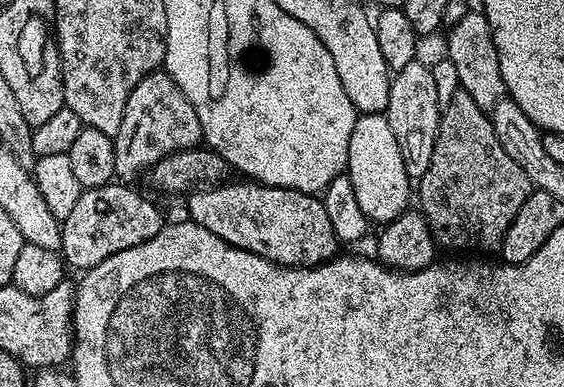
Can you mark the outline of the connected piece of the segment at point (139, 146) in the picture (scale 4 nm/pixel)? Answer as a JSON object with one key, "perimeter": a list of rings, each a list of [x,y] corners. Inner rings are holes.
{"perimeter":[[[159,69],[150,75],[145,75],[136,85],[136,89],[132,89],[124,109],[124,121],[120,121],[120,129],[112,138],[116,149],[114,174],[122,181],[134,181],[130,179],[136,178],[141,171],[142,174],[149,172],[150,168],[155,167],[164,157],[189,147],[197,147],[203,142],[200,117],[196,117],[196,109],[192,109],[188,97],[184,97],[180,85],[176,85],[176,81],[172,81],[172,77],[165,69]]]}

